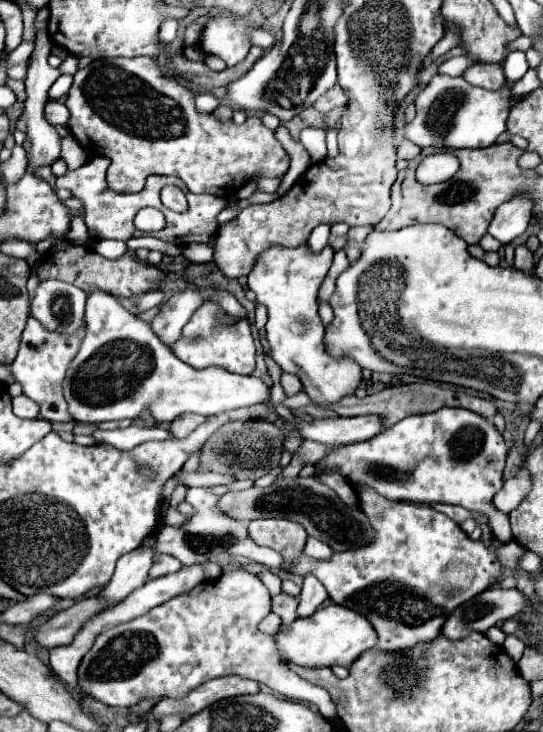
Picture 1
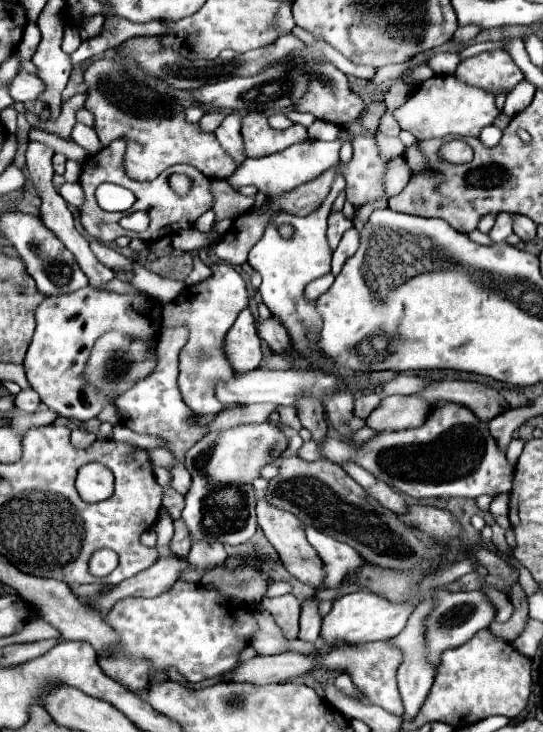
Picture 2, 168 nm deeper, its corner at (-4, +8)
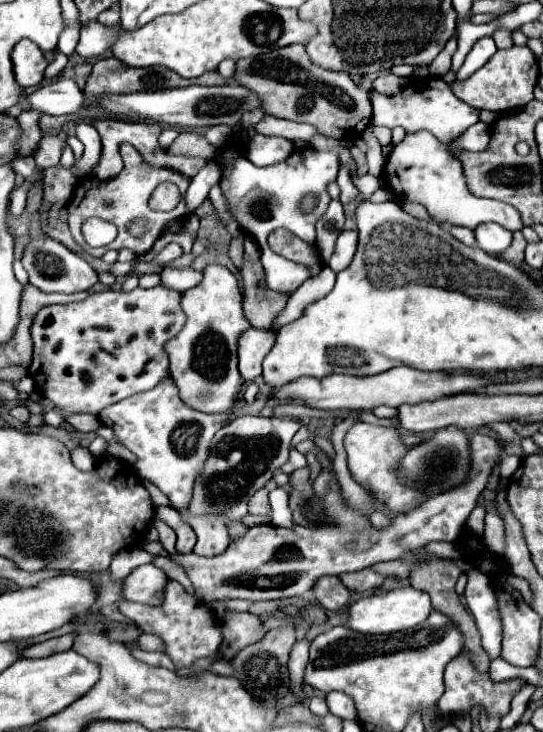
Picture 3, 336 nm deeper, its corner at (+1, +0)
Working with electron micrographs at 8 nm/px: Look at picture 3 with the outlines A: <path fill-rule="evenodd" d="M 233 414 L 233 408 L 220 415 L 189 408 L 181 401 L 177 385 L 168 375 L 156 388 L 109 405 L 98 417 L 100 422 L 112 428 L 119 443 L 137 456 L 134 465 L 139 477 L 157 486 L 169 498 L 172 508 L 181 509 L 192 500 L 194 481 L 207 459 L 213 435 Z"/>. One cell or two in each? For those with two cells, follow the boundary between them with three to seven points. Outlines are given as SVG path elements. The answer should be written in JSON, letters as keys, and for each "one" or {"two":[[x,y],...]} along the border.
{"A":"one"}

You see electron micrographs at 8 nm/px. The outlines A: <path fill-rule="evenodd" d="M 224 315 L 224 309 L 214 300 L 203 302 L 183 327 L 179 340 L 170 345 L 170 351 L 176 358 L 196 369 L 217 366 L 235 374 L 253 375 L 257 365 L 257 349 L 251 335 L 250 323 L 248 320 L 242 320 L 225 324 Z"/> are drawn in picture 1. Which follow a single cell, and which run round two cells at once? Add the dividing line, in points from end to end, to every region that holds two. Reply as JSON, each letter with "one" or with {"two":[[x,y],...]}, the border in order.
{"A":"one"}

